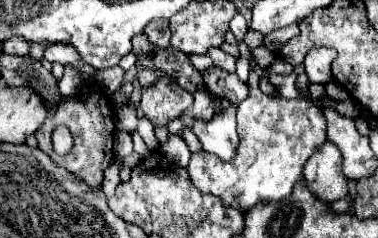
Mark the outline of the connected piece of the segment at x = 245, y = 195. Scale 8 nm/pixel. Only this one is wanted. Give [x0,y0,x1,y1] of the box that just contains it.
[188,82,326,212]

